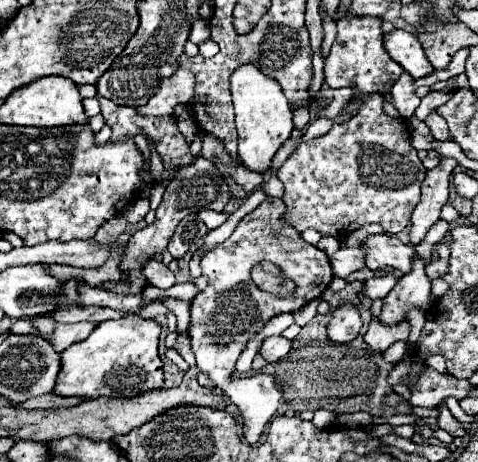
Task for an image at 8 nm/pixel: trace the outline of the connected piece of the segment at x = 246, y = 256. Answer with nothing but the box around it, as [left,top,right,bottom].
[188,197,334,381]

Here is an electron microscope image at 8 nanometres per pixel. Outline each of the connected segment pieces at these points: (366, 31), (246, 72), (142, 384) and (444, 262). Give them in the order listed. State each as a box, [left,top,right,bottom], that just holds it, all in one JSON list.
[[324,17,404,93],[230,65,292,173],[54,315,164,397],[426,245,450,279]]

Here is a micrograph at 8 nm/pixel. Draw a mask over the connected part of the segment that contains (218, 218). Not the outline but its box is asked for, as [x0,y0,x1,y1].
[198,211,228,229]

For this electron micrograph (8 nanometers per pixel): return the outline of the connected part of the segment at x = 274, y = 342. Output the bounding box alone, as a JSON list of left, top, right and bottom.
[260,337,292,363]

